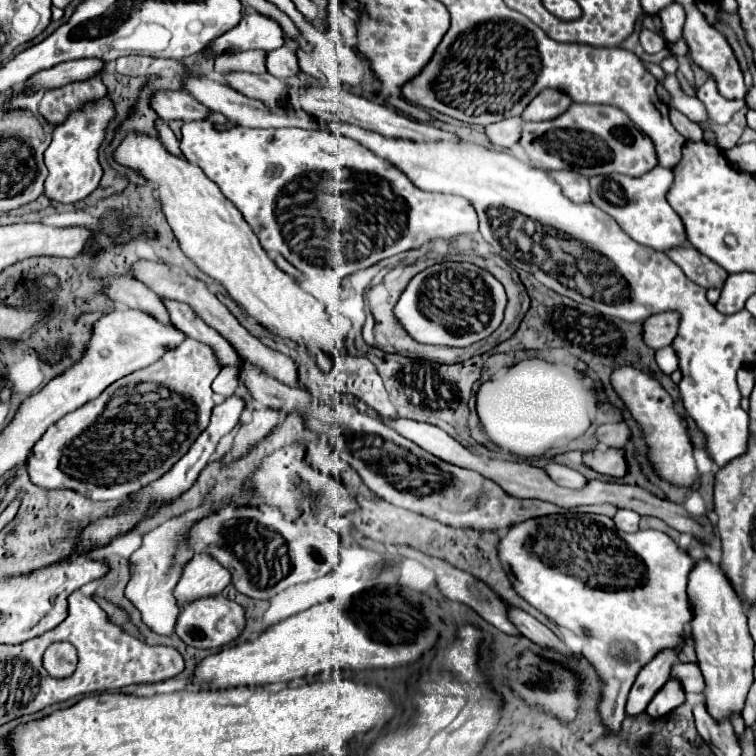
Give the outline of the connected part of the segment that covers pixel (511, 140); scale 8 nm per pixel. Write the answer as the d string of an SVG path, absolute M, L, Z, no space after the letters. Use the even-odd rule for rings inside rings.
M510 117L486 127L486 135L490 137L494 147L510 149L514 143L520 141L520 127L524 125L522 117Z

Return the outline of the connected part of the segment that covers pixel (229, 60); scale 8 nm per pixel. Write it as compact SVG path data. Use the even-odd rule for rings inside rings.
M224 51L216 55L216 71L248 71L248 73L266 73L266 51Z

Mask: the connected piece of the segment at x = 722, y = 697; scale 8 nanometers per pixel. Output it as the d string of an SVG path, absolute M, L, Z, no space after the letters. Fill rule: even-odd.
M698 561L696 569L690 573L690 581L688 581L688 595L694 607L694 621L692 621L692 635L696 639L696 655L698 655L698 665L700 671L704 675L704 699L706 699L706 709L712 715L712 719L716 721L730 721L732 715L740 715L744 709L744 699L754 683L754 641L748 633L748 625L746 625L746 611L732 587L732 583L726 579L726 575L718 569L718 565L710 563L710 561Z

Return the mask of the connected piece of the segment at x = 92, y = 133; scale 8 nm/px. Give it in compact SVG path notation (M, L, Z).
M104 97L96 103L88 103L88 107L84 107L82 111L74 111L62 125L54 129L52 143L44 153L44 161L48 167L44 195L50 201L78 203L98 187L102 177L102 167L98 163L98 147L104 141L104 131L112 117L114 105L108 97Z

